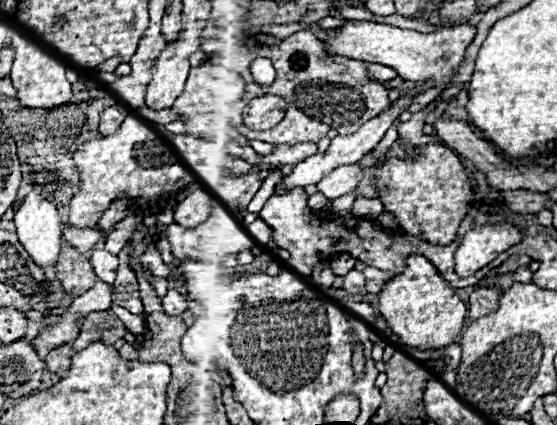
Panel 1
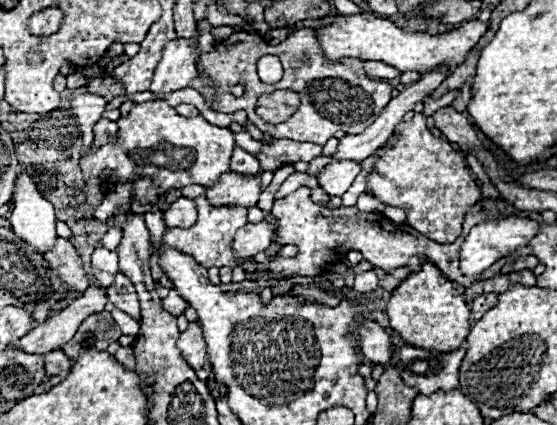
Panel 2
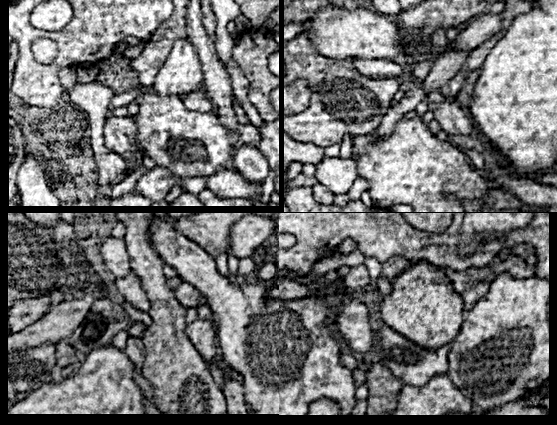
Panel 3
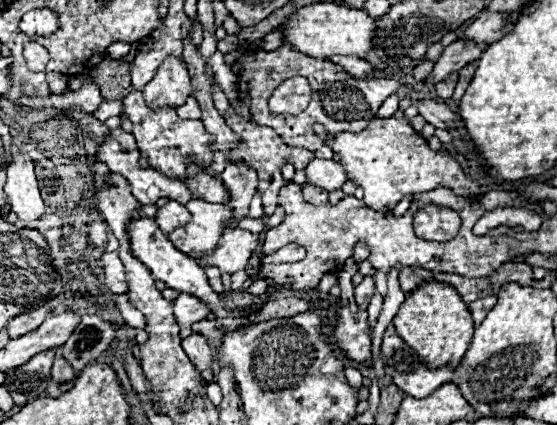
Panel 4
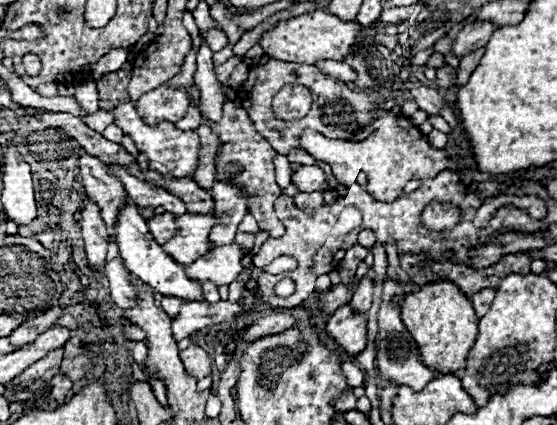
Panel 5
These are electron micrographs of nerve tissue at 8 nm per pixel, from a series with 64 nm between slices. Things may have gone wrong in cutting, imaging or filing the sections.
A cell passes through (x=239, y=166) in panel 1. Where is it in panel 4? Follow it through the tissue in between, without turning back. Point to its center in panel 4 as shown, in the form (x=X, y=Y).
(x=242, y=181)

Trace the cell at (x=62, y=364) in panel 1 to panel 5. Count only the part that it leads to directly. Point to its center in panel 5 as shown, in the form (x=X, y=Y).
(x=60, y=386)

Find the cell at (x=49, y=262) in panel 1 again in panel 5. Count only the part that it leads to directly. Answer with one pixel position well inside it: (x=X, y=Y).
(x=19, y=200)

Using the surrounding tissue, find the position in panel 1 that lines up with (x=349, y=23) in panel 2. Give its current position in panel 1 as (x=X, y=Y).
(x=343, y=24)

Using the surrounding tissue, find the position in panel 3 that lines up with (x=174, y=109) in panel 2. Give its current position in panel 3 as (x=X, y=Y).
(x=182, y=102)

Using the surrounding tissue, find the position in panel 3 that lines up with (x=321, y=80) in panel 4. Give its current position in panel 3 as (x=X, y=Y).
(x=326, y=79)

